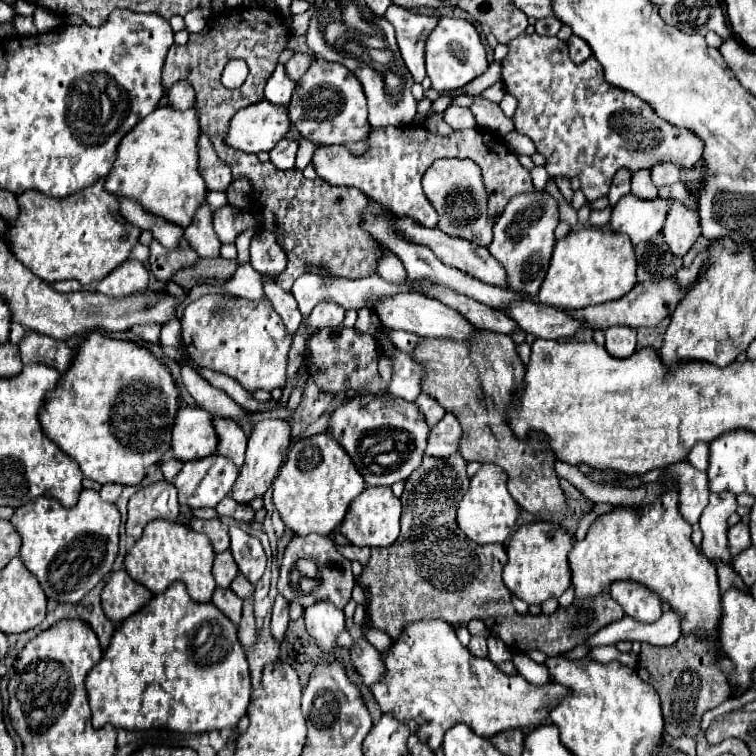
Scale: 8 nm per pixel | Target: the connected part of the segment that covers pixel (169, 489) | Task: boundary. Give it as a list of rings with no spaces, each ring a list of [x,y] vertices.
[[[160,481],[136,491],[128,501],[128,519],[126,533],[132,539],[138,539],[152,519],[175,521],[179,515],[177,490],[172,483]]]

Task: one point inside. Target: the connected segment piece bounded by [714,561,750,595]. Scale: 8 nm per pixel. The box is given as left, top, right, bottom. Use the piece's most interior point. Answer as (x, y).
(727, 577)

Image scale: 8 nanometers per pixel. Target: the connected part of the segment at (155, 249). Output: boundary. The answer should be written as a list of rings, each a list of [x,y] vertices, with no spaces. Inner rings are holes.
[[[158,241],[150,243],[150,259],[148,259],[148,269],[160,279],[168,281],[170,275],[174,275],[178,269],[192,267],[198,261],[198,255],[192,247],[174,247],[166,249]]]

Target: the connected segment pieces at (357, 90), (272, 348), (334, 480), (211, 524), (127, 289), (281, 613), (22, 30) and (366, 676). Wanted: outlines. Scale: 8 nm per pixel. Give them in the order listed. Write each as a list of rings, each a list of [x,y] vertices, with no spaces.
[[[314,59],[306,69],[306,75],[296,83],[294,95],[288,103],[290,123],[318,145],[346,145],[352,155],[364,155],[368,151],[368,135],[372,131],[368,123],[366,97],[360,81],[340,63],[328,63]]]
[[[204,295],[186,305],[182,319],[182,339],[186,355],[198,365],[236,379],[246,391],[274,391],[286,387],[288,353],[294,335],[286,331],[282,317],[274,311],[270,299],[250,301],[234,295]]]
[[[320,433],[294,441],[272,487],[274,487],[274,507],[282,515],[282,521],[288,529],[292,529],[300,537],[306,537],[310,533],[330,535],[340,527],[352,499],[364,491],[364,479],[354,467],[352,459],[346,455],[346,451],[342,451],[342,445],[330,433]]]
[[[192,519],[190,521],[190,527],[198,533],[204,533],[208,535],[212,547],[214,547],[214,553],[222,553],[226,549],[230,549],[230,537],[228,537],[228,529],[218,521],[218,519]]]
[[[128,259],[128,265],[118,265],[110,275],[106,275],[98,285],[96,291],[108,297],[126,297],[136,291],[148,287],[148,271],[140,261]]]
[[[282,595],[276,597],[276,603],[274,603],[274,611],[272,611],[272,635],[278,643],[282,643],[284,635],[286,635],[286,627],[288,627],[288,607],[290,607],[290,601],[284,599]]]
[[[16,15],[16,17],[14,17],[14,27],[16,27],[18,35],[22,35],[22,37],[34,37],[34,35],[36,35],[36,27],[34,27],[32,17]]]
[[[354,639],[350,647],[350,661],[356,669],[356,673],[362,677],[364,685],[372,685],[378,679],[384,677],[386,667],[380,659],[380,651],[374,649],[366,639]]]

